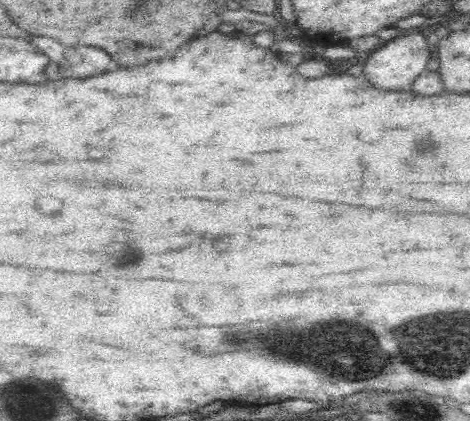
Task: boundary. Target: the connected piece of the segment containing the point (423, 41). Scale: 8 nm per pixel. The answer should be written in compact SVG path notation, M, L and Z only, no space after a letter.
M407 31L382 42L376 50L367 53L363 74L369 77L378 88L409 90L416 77L426 70L430 58L434 56L433 45L429 43L424 33Z

